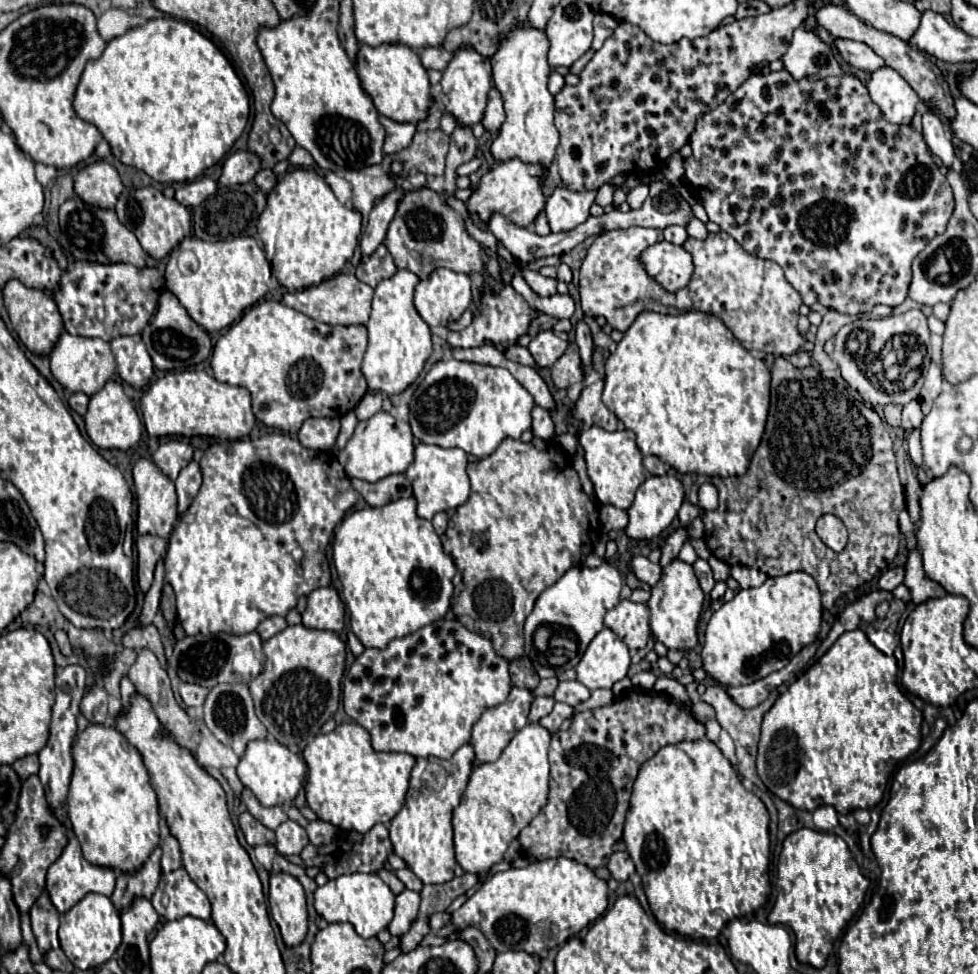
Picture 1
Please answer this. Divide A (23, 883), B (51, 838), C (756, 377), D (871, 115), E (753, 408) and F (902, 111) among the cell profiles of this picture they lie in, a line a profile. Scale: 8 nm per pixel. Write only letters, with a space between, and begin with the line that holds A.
A B
C E
D
F

